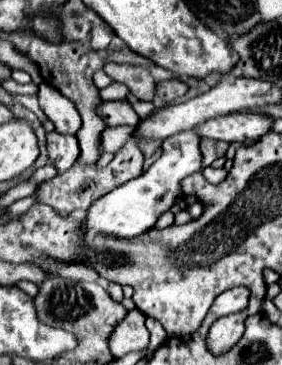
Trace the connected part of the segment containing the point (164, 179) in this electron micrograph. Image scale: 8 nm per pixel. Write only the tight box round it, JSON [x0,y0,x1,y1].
[86,130,202,238]

